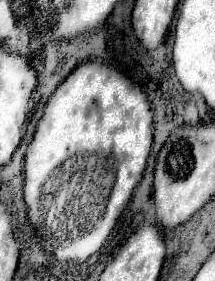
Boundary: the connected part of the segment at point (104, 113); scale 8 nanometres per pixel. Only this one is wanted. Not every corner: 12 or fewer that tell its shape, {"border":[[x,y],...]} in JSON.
{"border":[[101,60],[49,96],[25,152],[29,222],[65,162],[109,186],[101,218],[61,238],[83,264],[141,182],[153,112]]}

